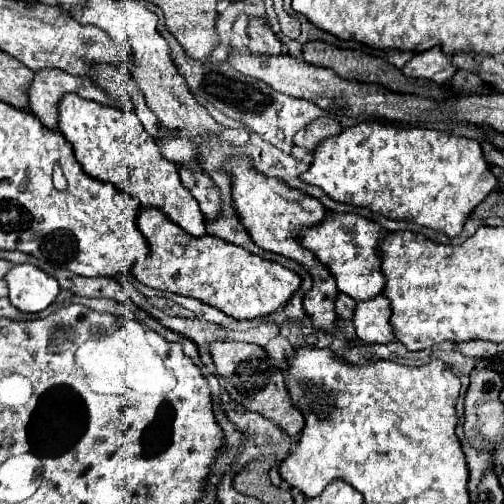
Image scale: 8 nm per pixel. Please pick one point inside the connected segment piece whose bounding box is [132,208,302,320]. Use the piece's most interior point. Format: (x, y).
(218, 273)

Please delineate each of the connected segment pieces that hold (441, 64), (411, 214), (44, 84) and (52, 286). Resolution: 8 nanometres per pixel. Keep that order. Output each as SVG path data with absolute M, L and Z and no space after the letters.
M436 46L426 52L414 54L414 58L402 68L408 78L426 78L436 84L448 84L454 76L454 66L450 58Z
M360 122L352 128L346 128L340 136L324 140L314 152L310 170L306 170L300 178L306 184L322 188L338 202L364 206L392 220L412 220L420 226L444 232L450 238L464 230L464 222L472 210L498 186L498 180L492 170L488 170L482 148L476 140L460 136L456 138L440 130L402 128L380 122Z
M46 68L44 72L38 72L34 76L34 82L30 84L30 108L34 116L50 130L58 132L58 104L64 94L74 92L82 98L90 98L94 102L102 102L108 106L118 106L116 100L112 100L102 88L98 88L94 82L72 76L62 70Z
M32 264L14 266L6 274L6 280L10 302L22 312L42 312L60 292L56 278Z

